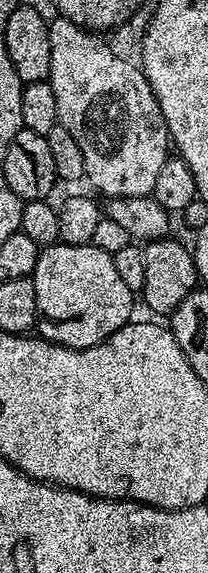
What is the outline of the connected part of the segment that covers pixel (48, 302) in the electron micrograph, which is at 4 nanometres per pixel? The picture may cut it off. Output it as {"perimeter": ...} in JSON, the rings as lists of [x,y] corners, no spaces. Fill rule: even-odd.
{"perimeter":[[[93,244],[46,245],[41,249],[33,272],[36,332],[44,340],[72,349],[86,349],[103,343],[115,331],[130,324],[135,294],[115,271],[113,255]]]}

